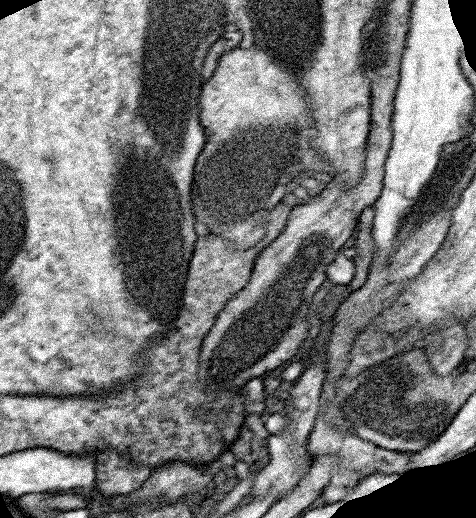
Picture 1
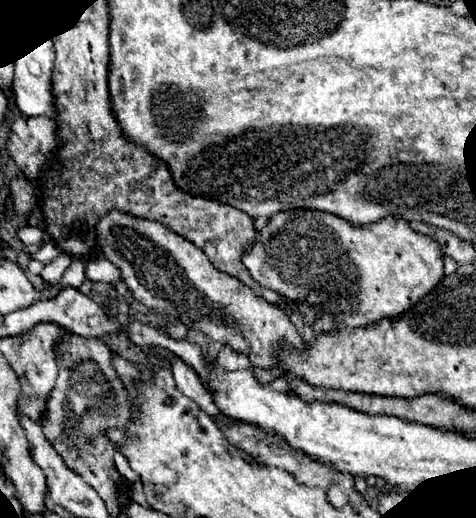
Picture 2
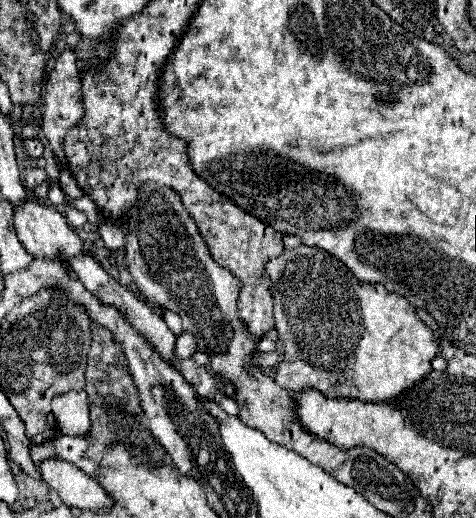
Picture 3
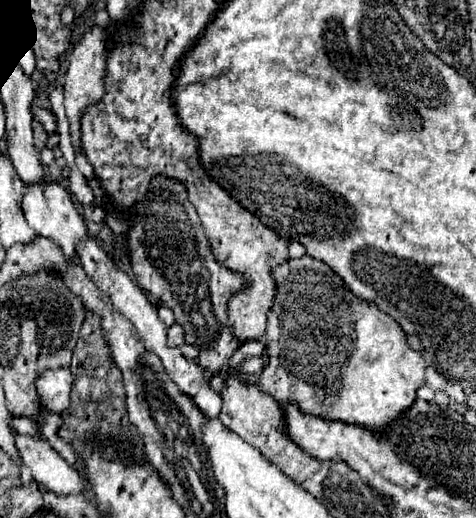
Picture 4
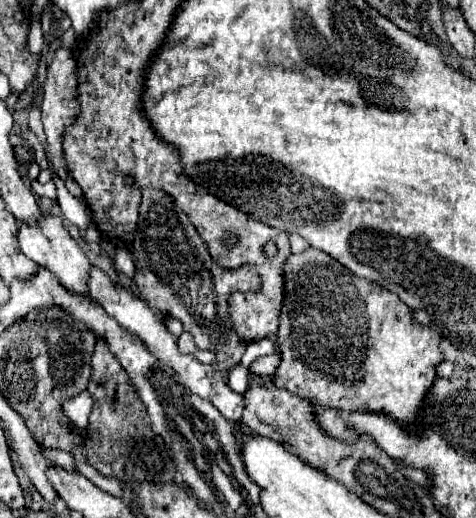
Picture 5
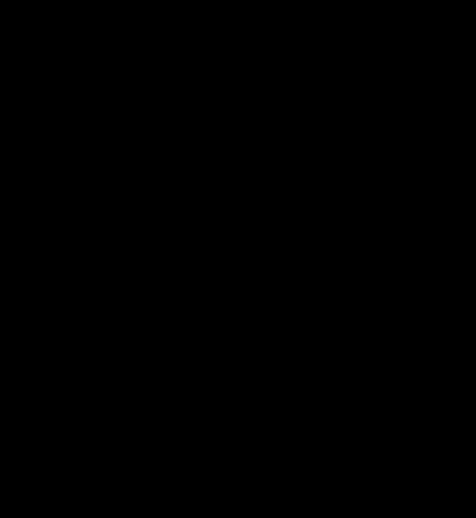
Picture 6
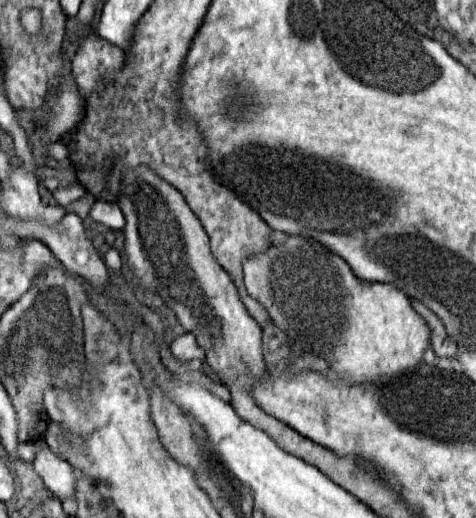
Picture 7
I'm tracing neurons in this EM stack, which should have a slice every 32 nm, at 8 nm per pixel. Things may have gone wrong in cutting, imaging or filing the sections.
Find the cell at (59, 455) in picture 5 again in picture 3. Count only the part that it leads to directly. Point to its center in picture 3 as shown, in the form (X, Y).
(45, 451)

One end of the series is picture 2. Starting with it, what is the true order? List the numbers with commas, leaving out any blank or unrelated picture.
2, 7, 1, 3, 4, 5

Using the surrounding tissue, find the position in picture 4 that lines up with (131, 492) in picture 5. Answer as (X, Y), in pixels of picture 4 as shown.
(100, 475)

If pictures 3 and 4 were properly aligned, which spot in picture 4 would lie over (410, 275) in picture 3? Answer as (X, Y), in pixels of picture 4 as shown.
(406, 298)

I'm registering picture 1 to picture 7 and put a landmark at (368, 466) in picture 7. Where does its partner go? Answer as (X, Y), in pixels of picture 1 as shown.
(370, 54)

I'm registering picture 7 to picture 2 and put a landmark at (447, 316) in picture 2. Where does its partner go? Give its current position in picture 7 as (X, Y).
(405, 397)

